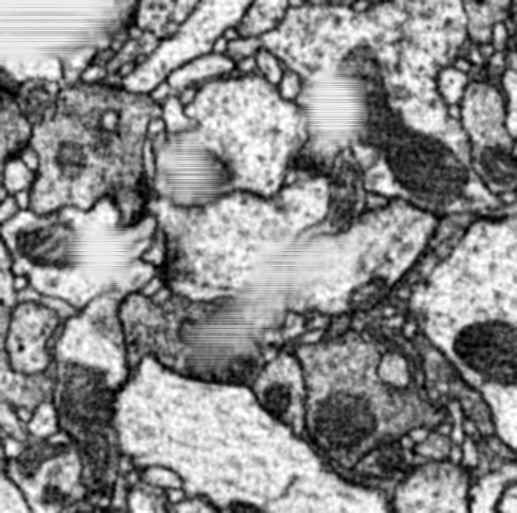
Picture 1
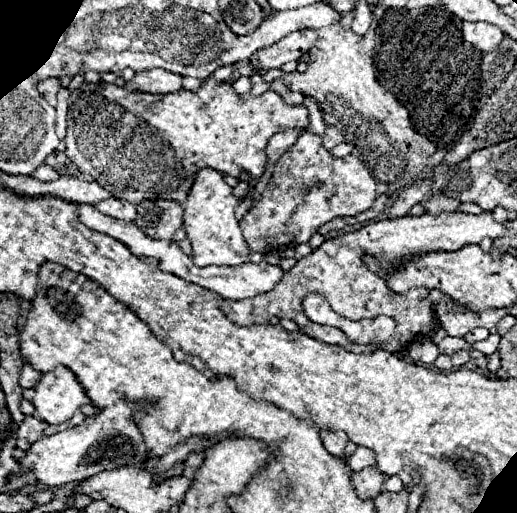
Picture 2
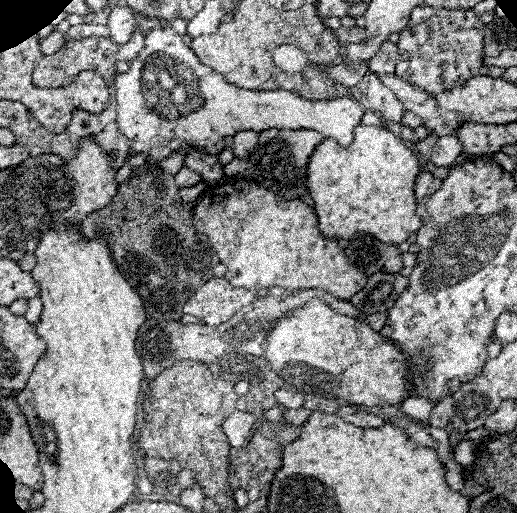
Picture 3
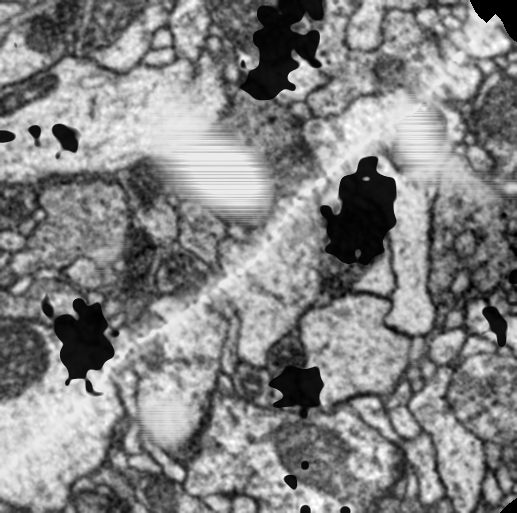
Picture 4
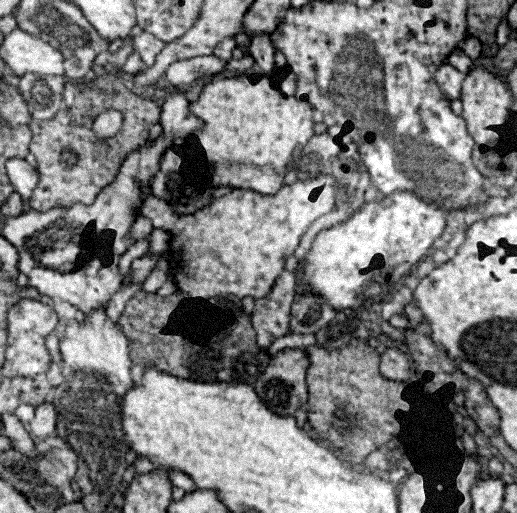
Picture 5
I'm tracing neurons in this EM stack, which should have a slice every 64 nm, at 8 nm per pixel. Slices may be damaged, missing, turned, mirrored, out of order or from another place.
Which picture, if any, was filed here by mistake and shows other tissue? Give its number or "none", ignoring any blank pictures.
2

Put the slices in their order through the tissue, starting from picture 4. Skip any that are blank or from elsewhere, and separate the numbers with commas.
4, 3, 5, 1

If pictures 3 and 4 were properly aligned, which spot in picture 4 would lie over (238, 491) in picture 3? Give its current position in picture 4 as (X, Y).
(20, 282)

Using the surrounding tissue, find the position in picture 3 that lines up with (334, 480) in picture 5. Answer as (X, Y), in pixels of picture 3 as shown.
(105, 436)

